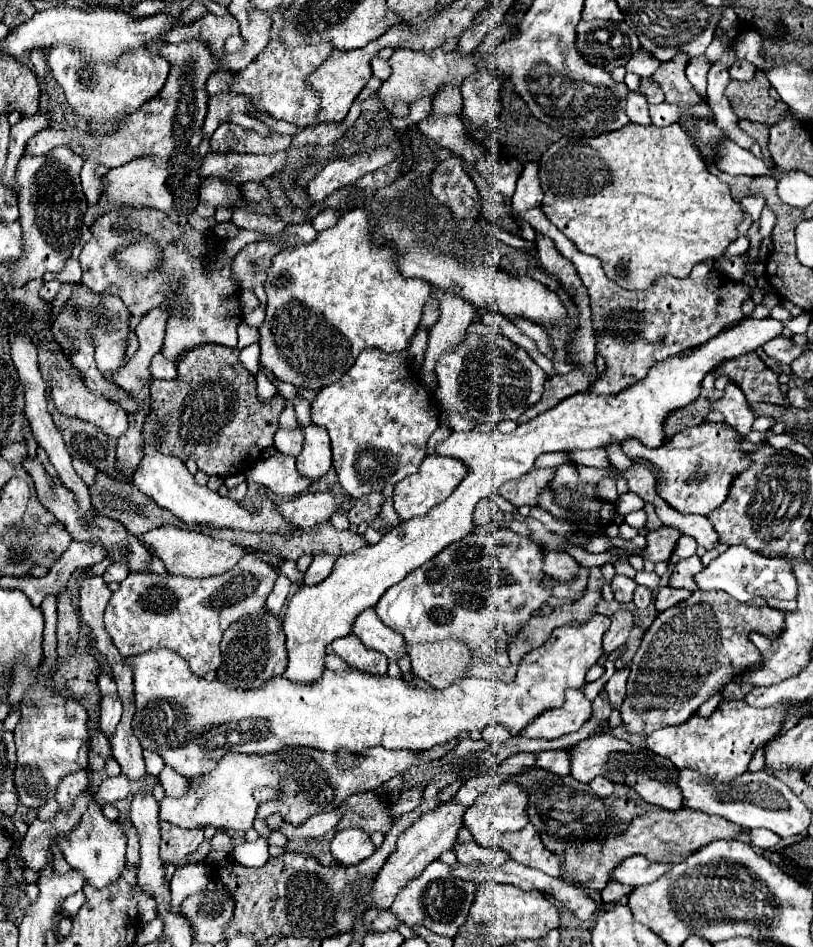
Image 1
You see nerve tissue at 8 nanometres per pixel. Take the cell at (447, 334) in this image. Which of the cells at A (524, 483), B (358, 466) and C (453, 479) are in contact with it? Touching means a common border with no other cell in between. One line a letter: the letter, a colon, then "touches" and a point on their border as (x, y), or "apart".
A: apart
B: touches (422, 383)
C: apart

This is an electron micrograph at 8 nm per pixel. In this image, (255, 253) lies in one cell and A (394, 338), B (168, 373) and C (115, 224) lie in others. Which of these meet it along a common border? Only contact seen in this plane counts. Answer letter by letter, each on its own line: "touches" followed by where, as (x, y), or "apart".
A: touches (270, 266)
B: apart
C: touches (234, 275)

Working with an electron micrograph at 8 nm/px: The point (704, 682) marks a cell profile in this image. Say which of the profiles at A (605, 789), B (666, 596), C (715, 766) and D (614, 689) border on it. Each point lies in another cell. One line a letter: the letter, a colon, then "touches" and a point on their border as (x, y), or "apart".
A: apart
B: touches (675, 603)
C: touches (671, 725)
D: touches (625, 688)

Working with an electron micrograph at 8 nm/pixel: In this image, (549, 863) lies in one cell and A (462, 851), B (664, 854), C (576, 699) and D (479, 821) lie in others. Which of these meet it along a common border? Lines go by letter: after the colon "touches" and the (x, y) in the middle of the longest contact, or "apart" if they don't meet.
A: touches (504, 852)
B: touches (561, 869)
C: apart
D: touches (510, 832)

